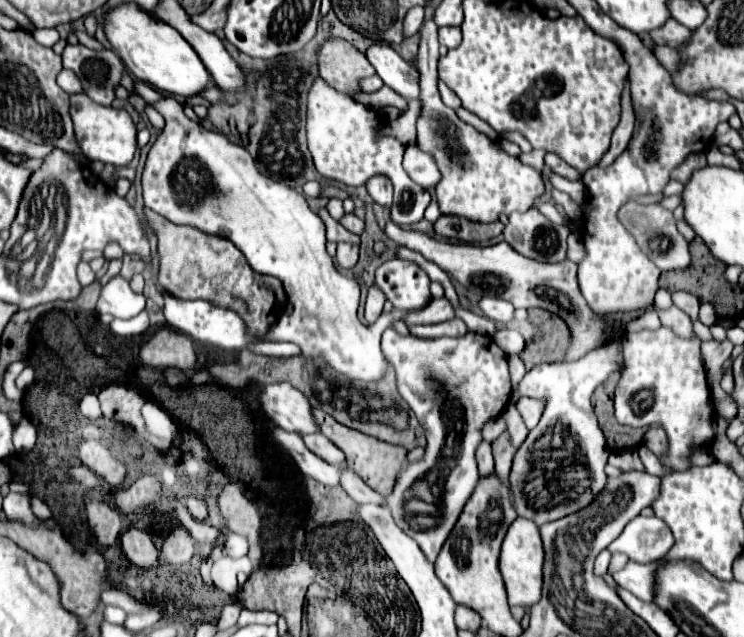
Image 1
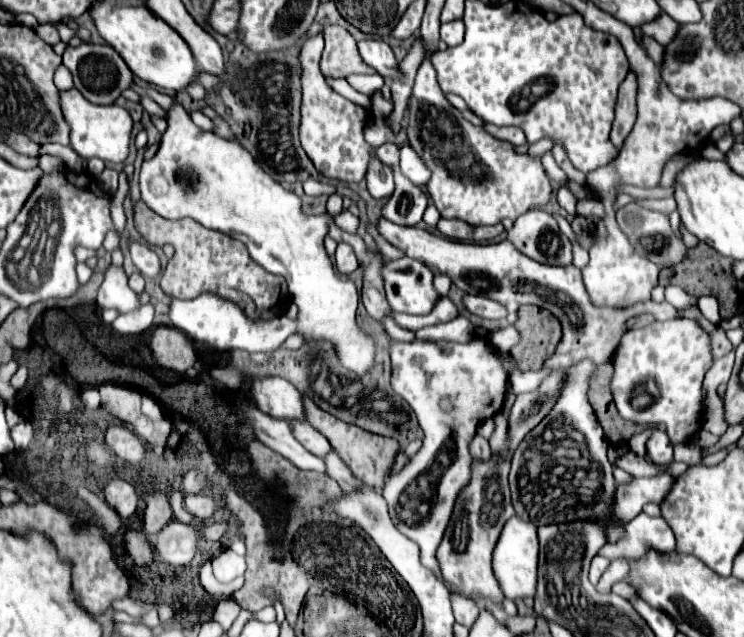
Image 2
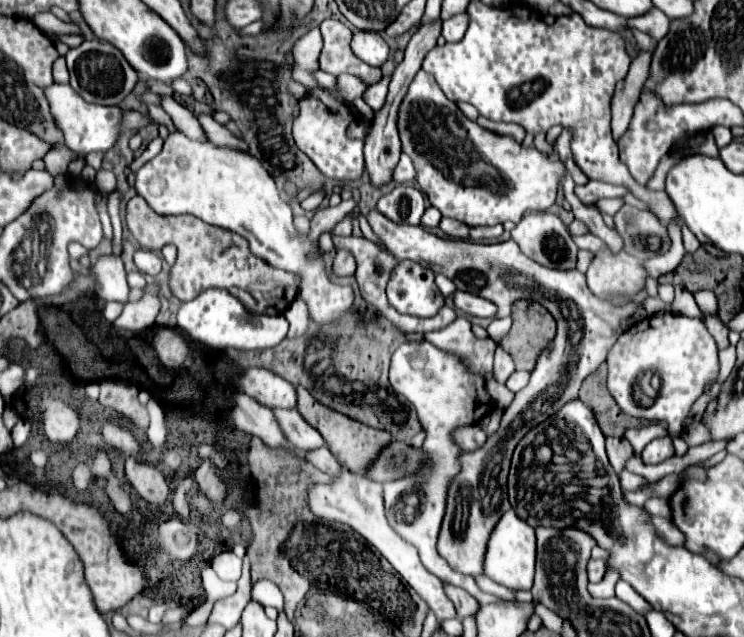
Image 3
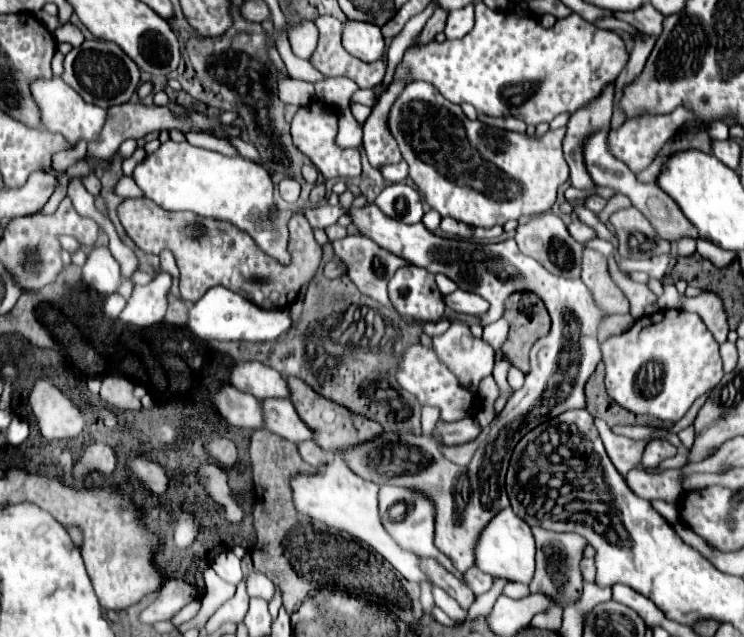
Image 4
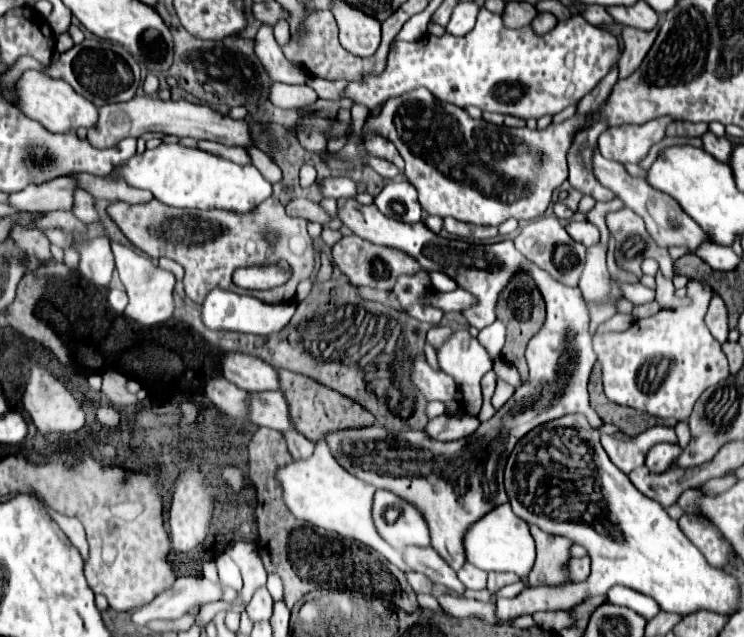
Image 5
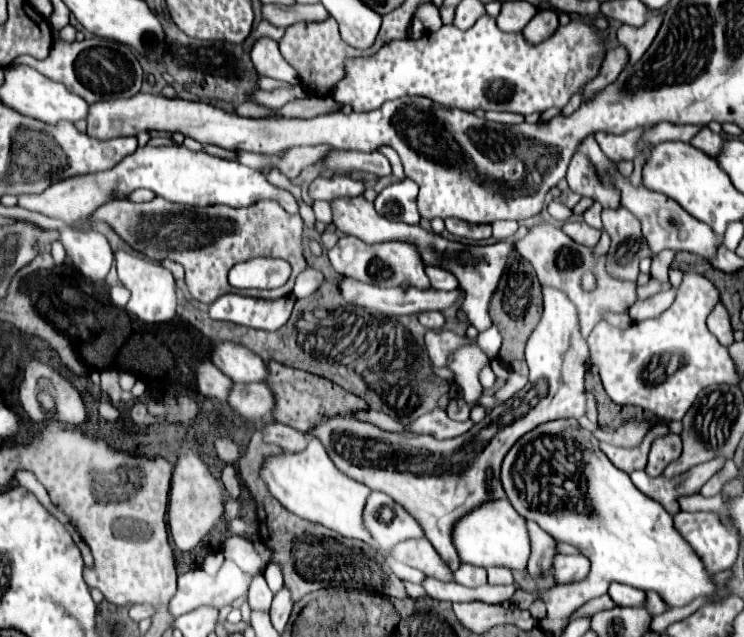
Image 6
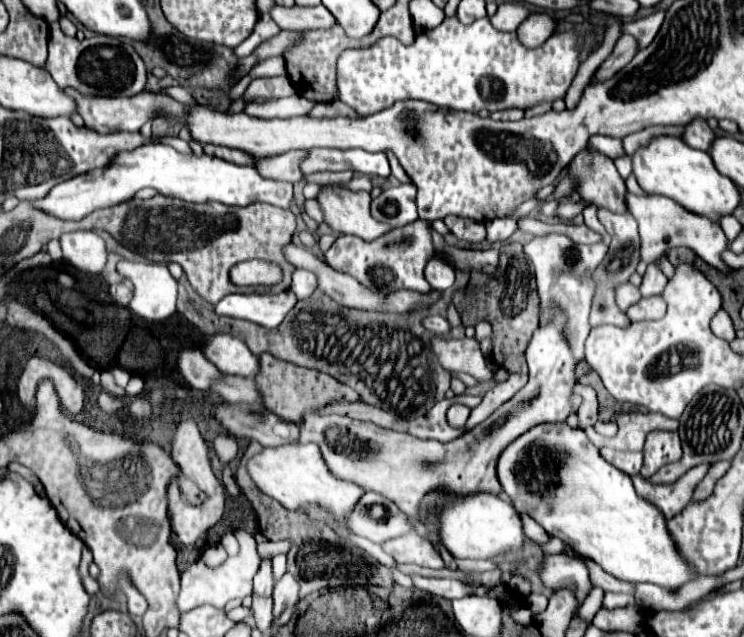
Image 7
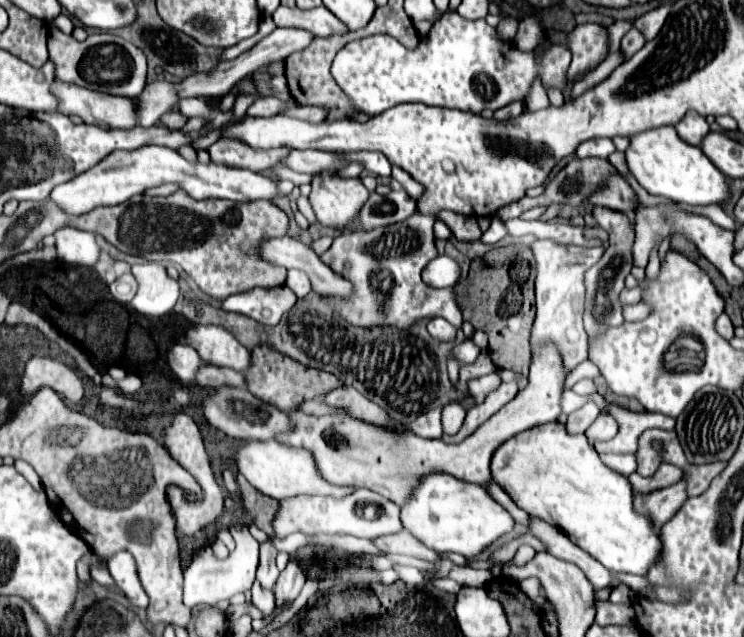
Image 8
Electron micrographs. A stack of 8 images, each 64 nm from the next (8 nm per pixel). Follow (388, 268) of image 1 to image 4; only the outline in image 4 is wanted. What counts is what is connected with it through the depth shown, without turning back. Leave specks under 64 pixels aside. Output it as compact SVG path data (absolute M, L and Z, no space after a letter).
M414 264L402 266L394 274L388 284L388 294L402 316L420 322L436 322L446 310L444 296L436 290L434 274L426 272L426 268L414 268Z

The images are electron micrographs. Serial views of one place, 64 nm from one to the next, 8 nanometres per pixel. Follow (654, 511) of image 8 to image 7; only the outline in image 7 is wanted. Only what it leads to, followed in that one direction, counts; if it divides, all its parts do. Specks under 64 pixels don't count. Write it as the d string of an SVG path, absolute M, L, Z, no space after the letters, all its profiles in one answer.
M698 464L672 484L656 484L656 482L642 478L640 474L634 474L632 482L634 482L638 496L662 508L664 516L670 520L678 512L682 512L682 508L686 508L686 504L692 500L694 488L702 482L708 470L710 470L710 464Z

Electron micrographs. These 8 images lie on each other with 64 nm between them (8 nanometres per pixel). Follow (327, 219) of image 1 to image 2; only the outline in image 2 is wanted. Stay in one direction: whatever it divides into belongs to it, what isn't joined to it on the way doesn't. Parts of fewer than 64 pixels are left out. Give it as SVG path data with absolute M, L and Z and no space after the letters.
M330 222L328 234L336 242L346 242L346 244L350 244L356 250L360 264L366 266L366 270L364 270L362 302L364 302L368 314L374 320L384 320L384 316L388 314L388 302L386 302L386 294L384 294L384 286L382 286L382 276L380 276L382 258L380 256L372 256L372 254L368 256L362 238L358 234L346 234L346 232L342 232L334 222Z

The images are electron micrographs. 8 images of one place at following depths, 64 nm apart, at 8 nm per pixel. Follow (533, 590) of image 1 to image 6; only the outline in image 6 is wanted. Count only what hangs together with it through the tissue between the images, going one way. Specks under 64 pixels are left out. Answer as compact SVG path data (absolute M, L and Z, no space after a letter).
M508 500L486 502L468 516L464 516L454 528L454 546L458 548L460 560L472 566L490 568L502 566L510 570L526 570L530 558L530 536L526 520L512 508Z

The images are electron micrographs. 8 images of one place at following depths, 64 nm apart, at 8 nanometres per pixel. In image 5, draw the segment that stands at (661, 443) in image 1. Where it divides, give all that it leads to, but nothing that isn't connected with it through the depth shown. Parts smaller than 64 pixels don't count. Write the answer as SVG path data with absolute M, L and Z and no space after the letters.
M654 444L646 456L646 466L652 472L664 472L672 460L676 460L680 456L680 446L678 444Z

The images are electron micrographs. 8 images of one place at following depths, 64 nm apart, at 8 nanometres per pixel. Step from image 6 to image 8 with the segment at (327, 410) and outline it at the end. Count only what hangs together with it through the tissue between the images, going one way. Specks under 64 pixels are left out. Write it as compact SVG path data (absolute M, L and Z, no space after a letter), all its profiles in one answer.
M256 346L252 350L252 366L246 372L248 390L258 396L260 400L280 408L282 412L298 410L298 406L312 398L324 398L326 392L332 392L334 388L342 388L344 382L340 382L334 374L302 366L296 360L290 360L288 356L278 356L276 350L268 346Z

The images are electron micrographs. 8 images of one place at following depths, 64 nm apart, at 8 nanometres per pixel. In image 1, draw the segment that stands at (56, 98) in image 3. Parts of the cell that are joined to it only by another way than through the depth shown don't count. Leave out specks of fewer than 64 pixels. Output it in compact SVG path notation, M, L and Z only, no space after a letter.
M74 94L70 96L72 108L72 120L74 120L74 132L76 132L76 140L82 148L82 152L86 156L90 156L90 160L100 160L104 164L112 164L116 168L128 166L134 160L134 154L138 150L138 142L136 142L136 126L130 118L130 114L126 110L116 110L112 106L102 106L96 104L94 100L90 100L84 94Z

